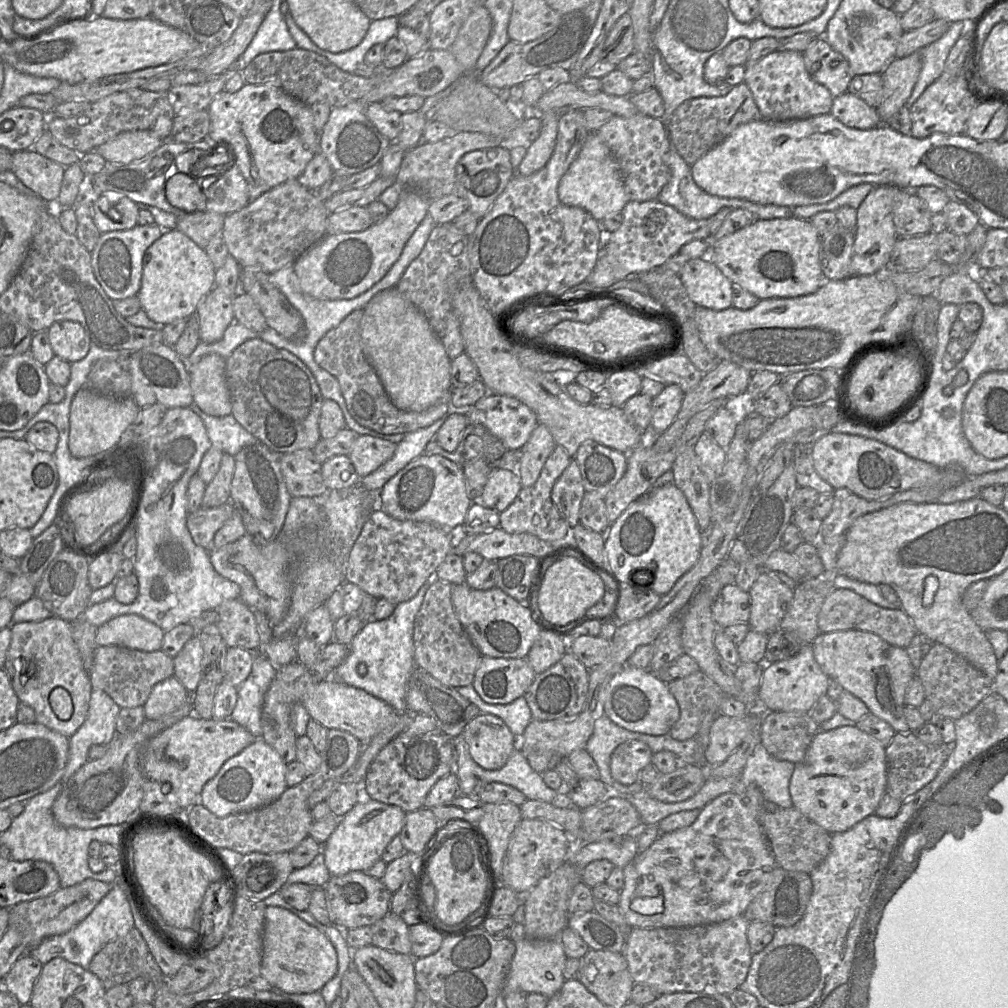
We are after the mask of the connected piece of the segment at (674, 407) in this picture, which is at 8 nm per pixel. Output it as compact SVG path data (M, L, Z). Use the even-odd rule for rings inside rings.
M668 384L652 399L650 433L660 435L670 427L681 408L684 396L685 392L680 386Z

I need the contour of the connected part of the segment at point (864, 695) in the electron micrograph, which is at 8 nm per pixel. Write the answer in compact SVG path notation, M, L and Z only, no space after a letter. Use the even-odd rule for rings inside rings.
M861 630L820 633L812 646L816 662L829 678L837 681L844 690L862 700L871 714L886 721L896 733L912 732L904 716L905 693L911 680L917 676L917 670L913 667L904 648L892 646L881 637Z

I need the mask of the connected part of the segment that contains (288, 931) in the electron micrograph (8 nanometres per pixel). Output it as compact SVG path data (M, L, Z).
M267 906L260 975L289 994L320 991L337 973L336 950L327 936L285 908Z

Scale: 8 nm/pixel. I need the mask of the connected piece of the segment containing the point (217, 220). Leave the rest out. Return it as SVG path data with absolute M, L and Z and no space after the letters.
M195 211L177 217L176 230L182 232L205 249L210 239L222 232L225 215L208 211Z

